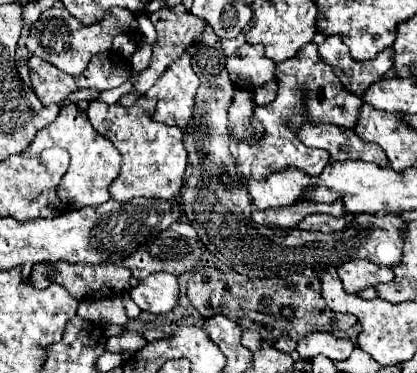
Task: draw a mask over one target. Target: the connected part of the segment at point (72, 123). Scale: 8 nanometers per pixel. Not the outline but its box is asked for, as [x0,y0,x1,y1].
[23,104,121,210]

